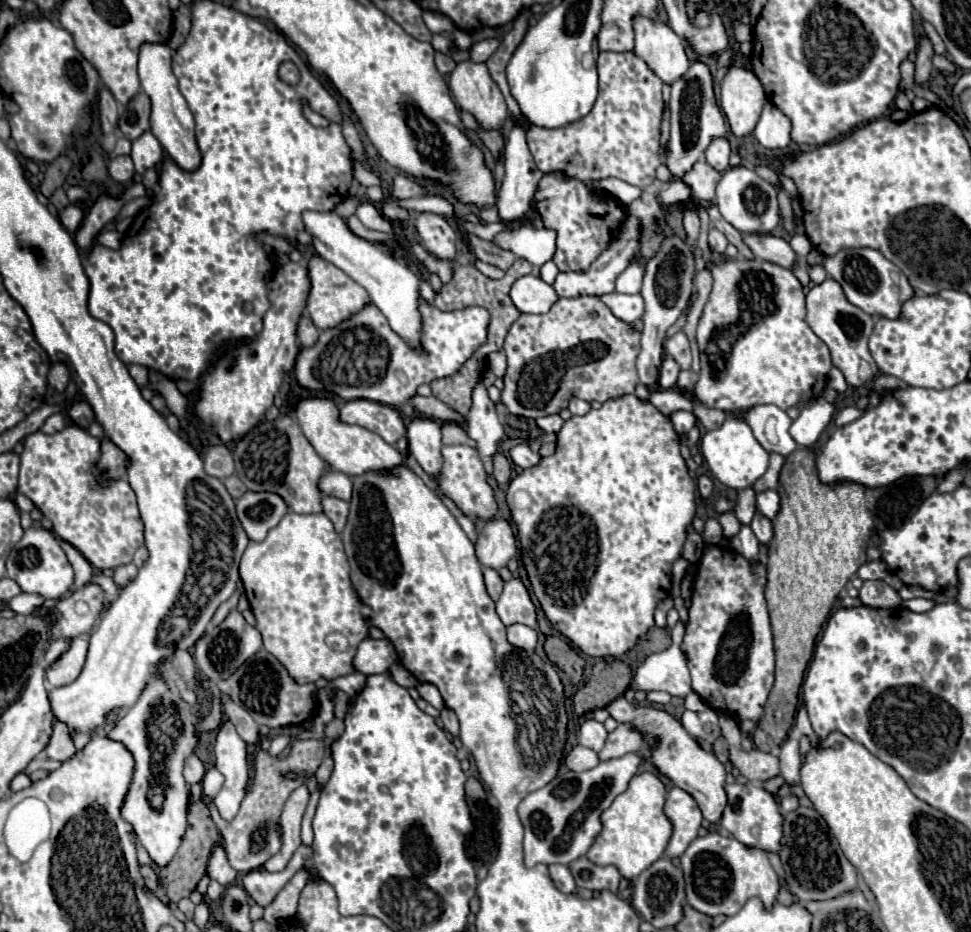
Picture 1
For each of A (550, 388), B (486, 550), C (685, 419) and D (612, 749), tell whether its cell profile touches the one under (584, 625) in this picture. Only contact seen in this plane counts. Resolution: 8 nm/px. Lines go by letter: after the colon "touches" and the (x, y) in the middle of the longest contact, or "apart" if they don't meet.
A: touches (615, 398)
B: touches (515, 534)
C: touches (673, 425)
D: apart

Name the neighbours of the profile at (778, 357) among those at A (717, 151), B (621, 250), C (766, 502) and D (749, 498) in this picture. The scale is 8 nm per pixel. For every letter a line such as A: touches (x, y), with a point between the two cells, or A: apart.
A: apart
B: apart
C: apart
D: apart

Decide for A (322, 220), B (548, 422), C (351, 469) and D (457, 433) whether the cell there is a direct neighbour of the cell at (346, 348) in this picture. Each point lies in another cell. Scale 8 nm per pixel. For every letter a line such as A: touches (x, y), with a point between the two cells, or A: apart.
A: touches (398, 333)
B: apart
C: touches (322, 395)
D: apart

